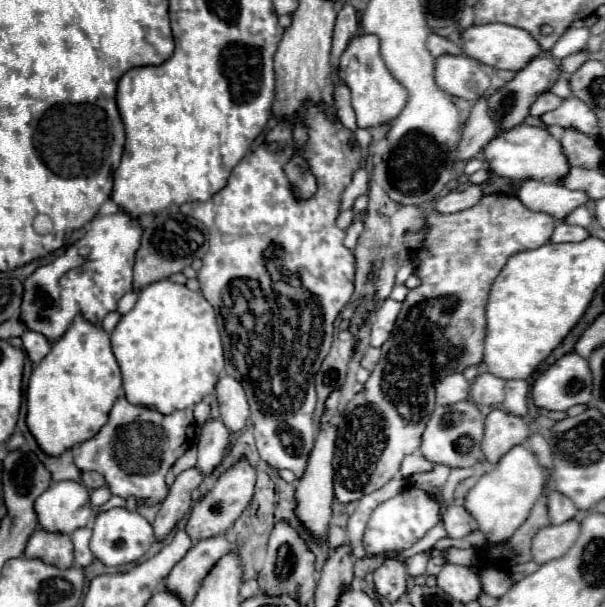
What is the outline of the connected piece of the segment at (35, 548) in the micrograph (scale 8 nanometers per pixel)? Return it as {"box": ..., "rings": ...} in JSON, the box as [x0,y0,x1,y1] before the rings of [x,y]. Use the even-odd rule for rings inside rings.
{"box":[25,529,73,569],"rings":[[[37,529],[31,533],[25,557],[39,557],[59,569],[67,569],[73,565],[73,543],[69,535],[63,533],[49,533],[45,529]]]}

